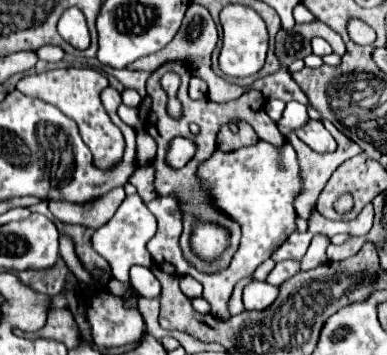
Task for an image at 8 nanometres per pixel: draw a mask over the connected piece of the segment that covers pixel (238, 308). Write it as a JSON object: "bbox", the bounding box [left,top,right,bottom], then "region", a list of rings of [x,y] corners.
{"bbox":[230,277,254,315],"region":[[[246,277],[246,279],[242,279],[242,281],[234,287],[234,293],[232,293],[232,297],[230,297],[230,313],[232,313],[232,315],[238,315],[238,313],[242,313],[242,311],[244,311],[242,291],[244,291],[246,283],[252,283],[252,281],[254,281],[252,277]]]}

